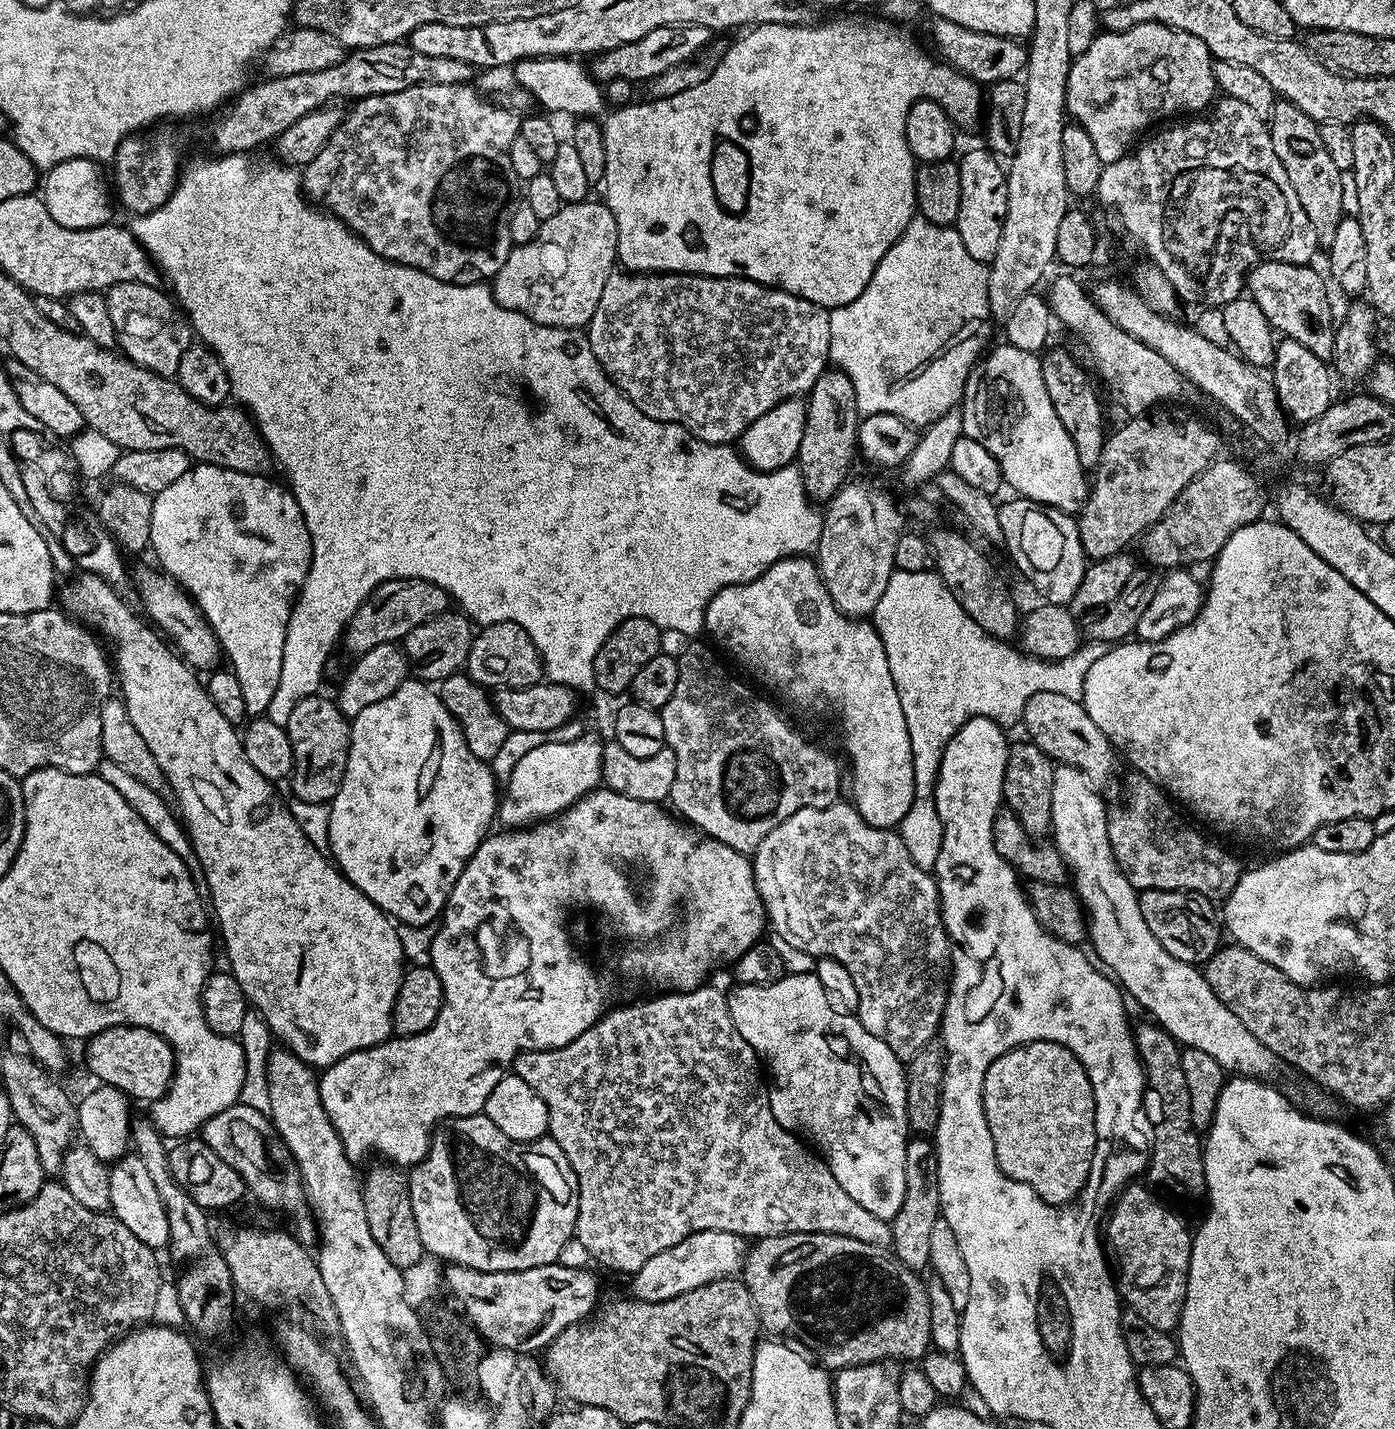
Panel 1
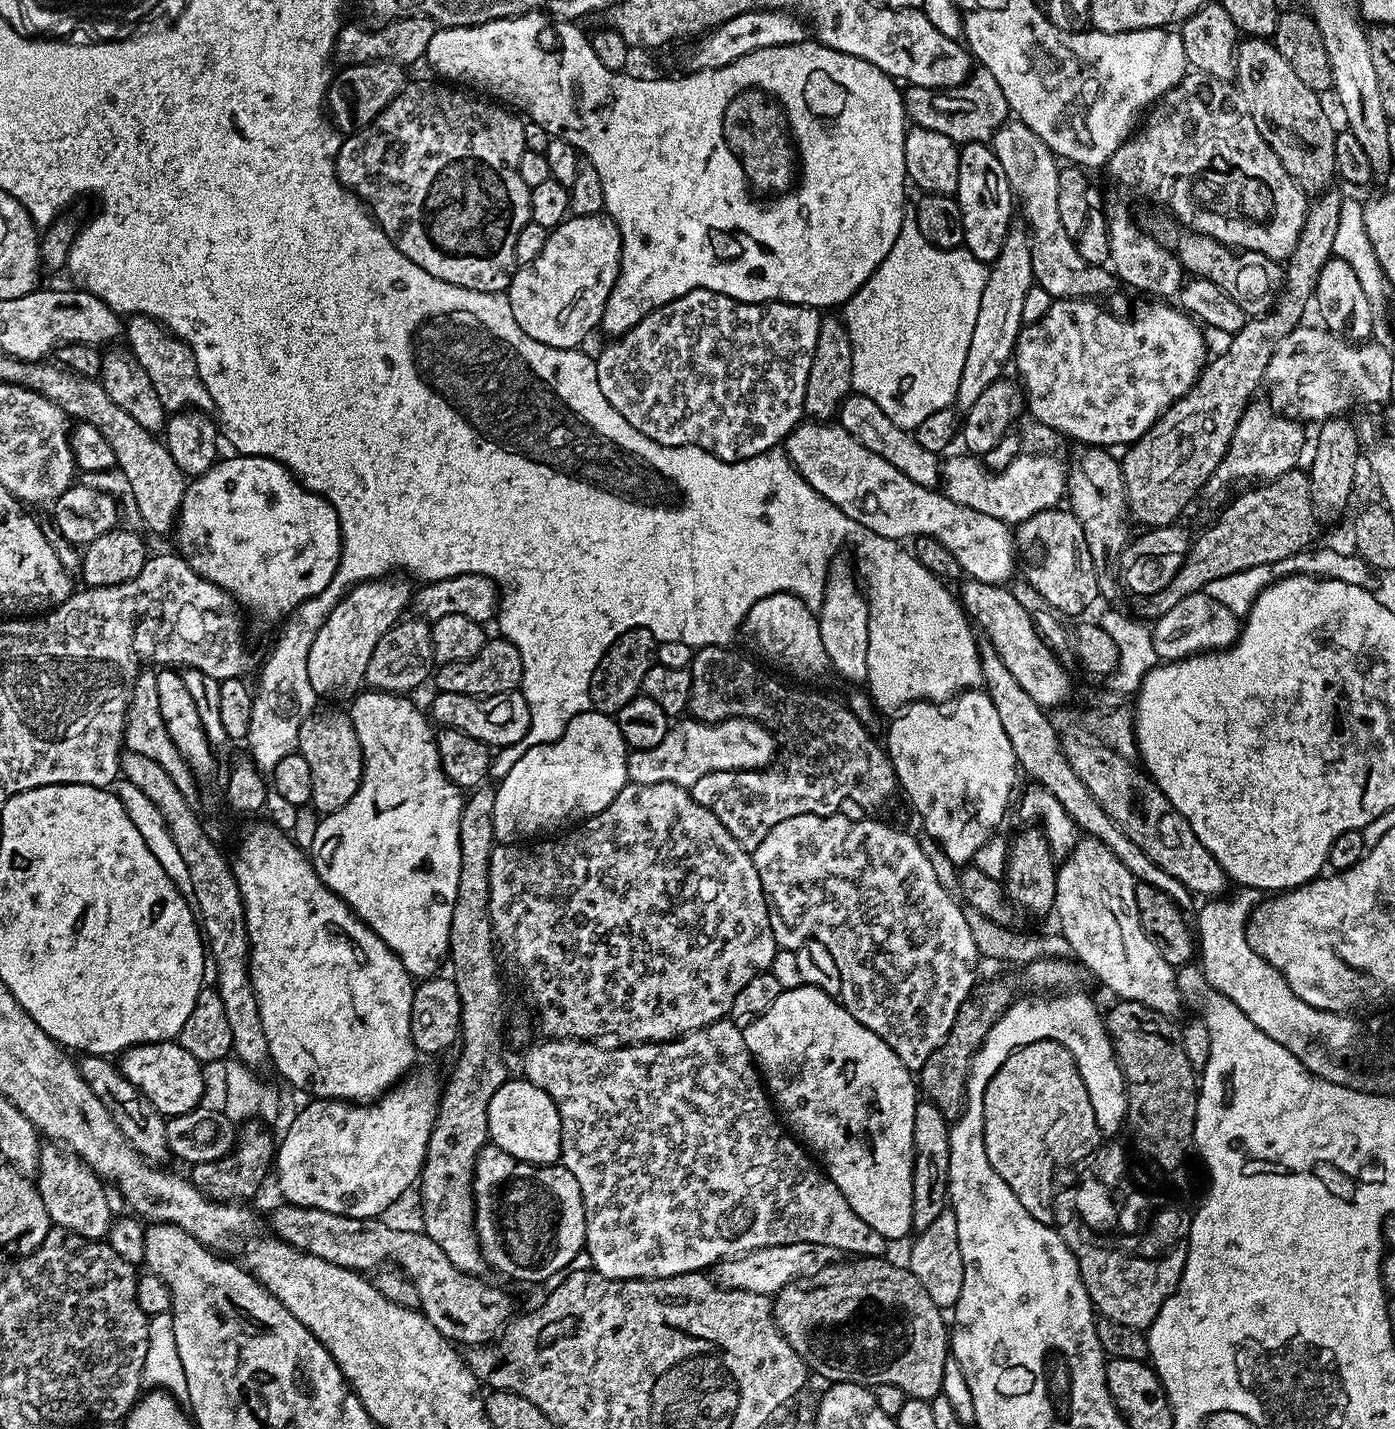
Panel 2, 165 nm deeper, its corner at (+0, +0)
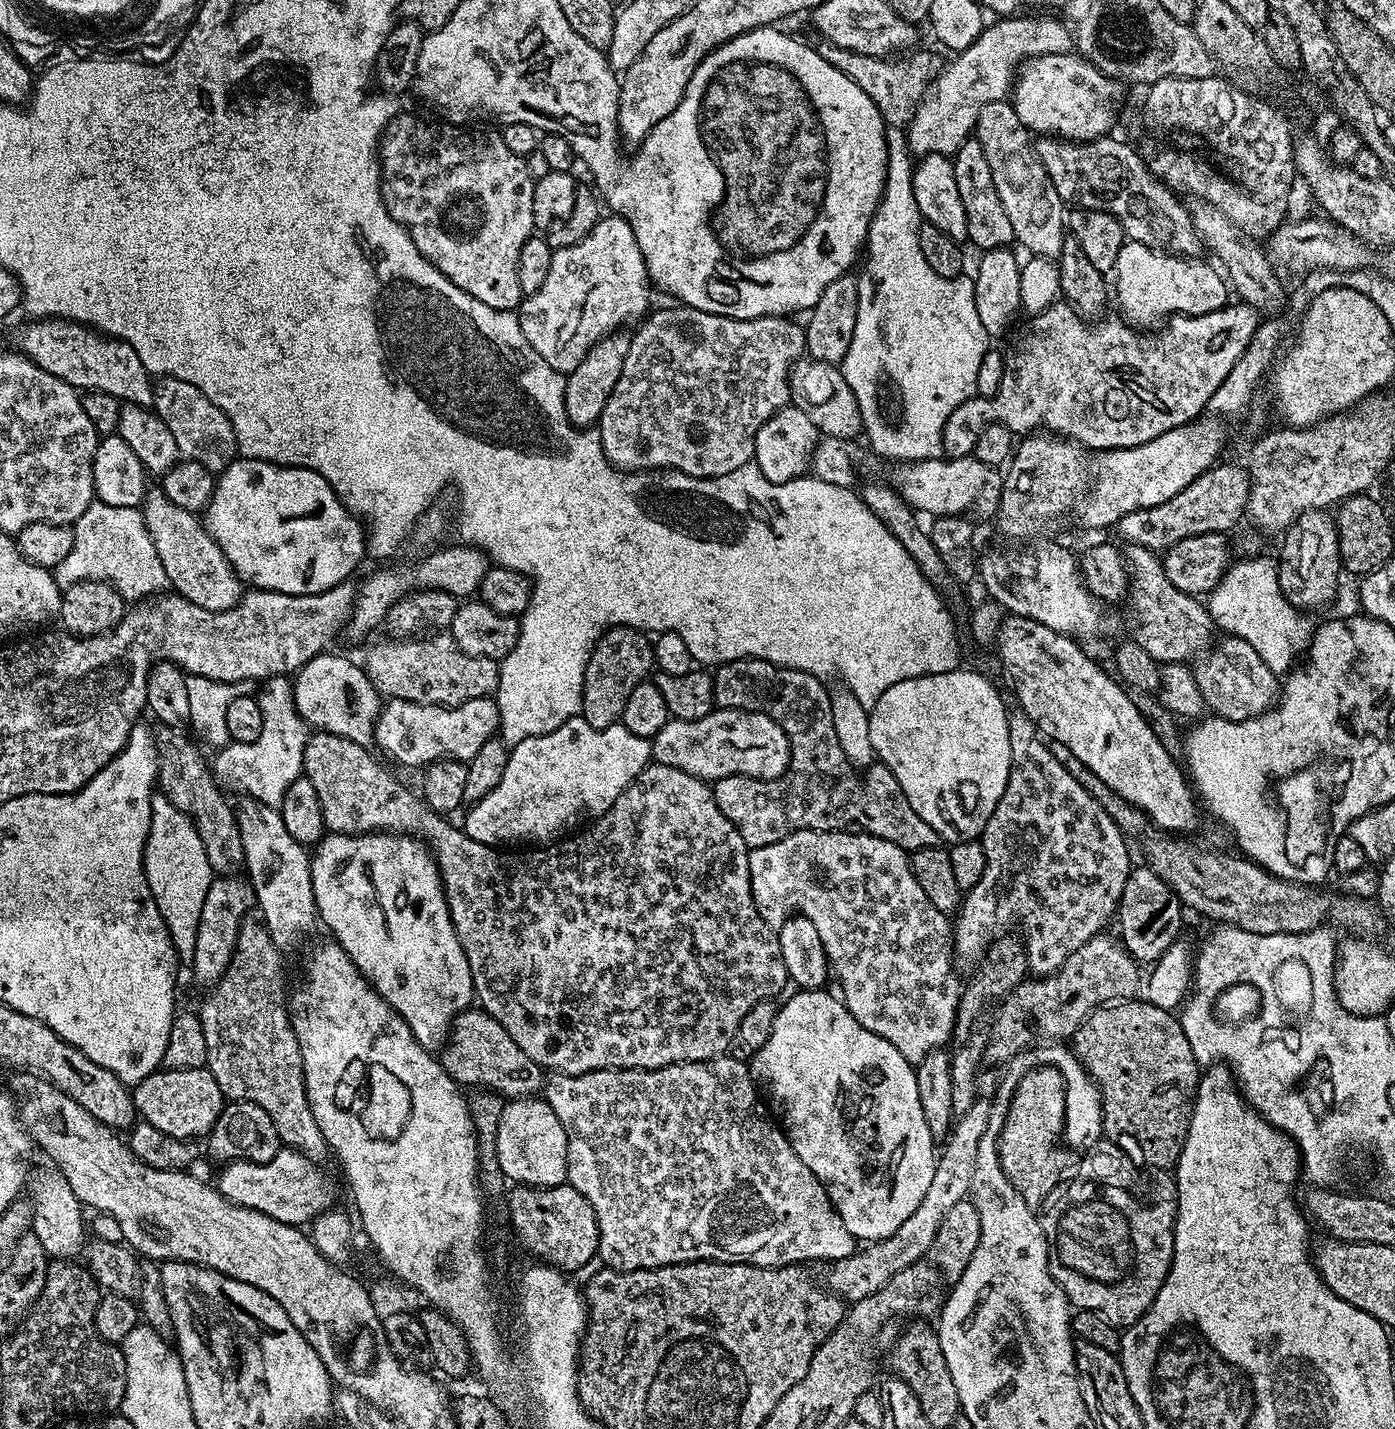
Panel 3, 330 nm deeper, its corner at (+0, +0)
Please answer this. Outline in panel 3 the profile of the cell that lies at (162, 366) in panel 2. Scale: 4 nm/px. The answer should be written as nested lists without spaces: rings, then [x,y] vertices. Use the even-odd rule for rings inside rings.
[[[171,375],[157,379],[154,384],[154,411],[166,426],[170,426],[170,434],[174,434],[174,442],[178,442],[178,450],[184,460],[193,460],[206,466],[206,470],[213,474],[219,474],[237,459],[235,423],[220,407],[214,406],[212,398],[198,390],[193,381],[182,382],[182,378]]]

